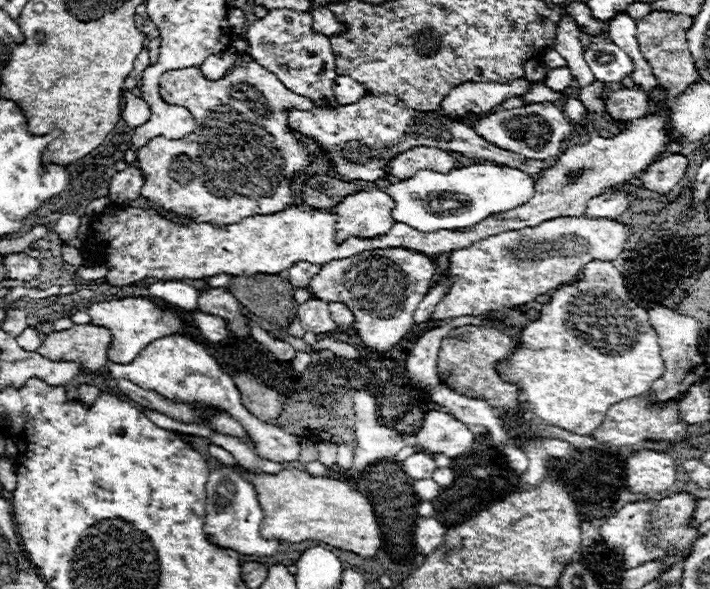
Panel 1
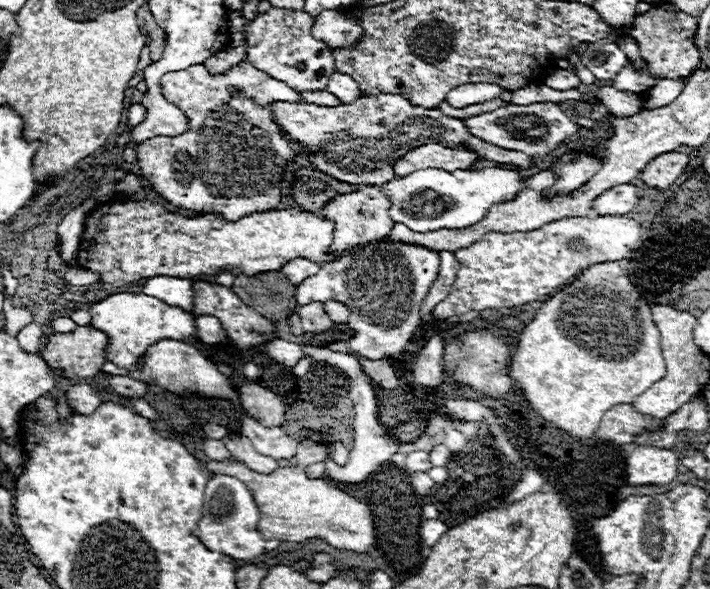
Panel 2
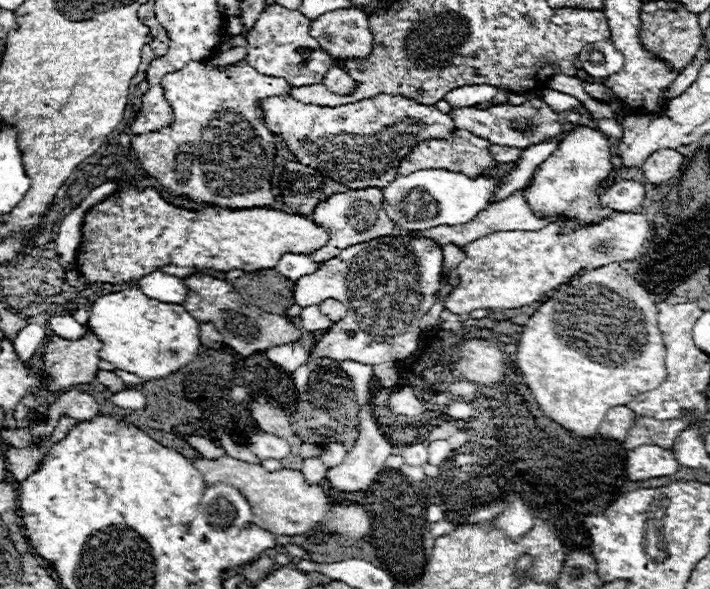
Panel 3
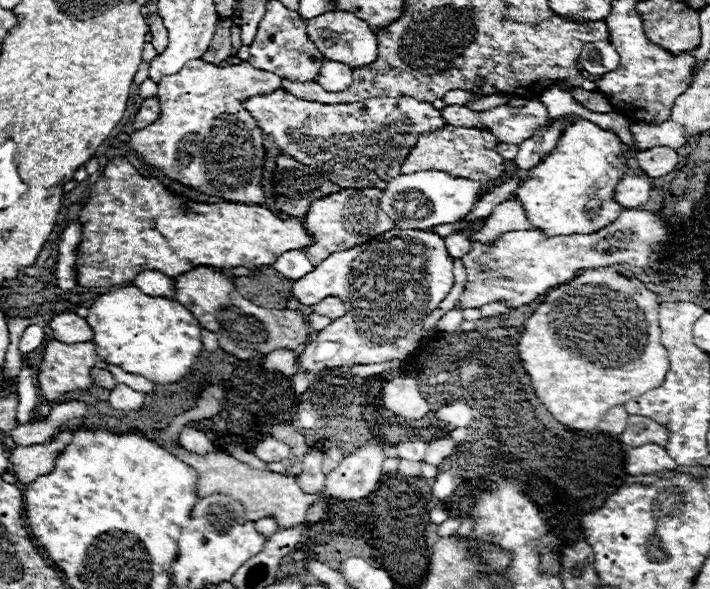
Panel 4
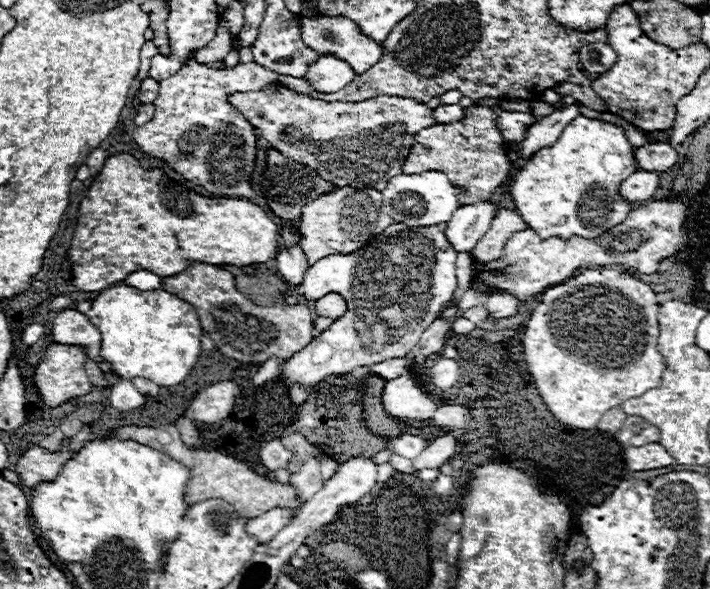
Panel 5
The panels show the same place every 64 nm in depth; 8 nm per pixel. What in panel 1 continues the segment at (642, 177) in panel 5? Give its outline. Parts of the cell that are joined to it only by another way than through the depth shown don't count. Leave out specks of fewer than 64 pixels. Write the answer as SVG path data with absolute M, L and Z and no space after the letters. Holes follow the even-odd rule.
M610 190L604 192L588 202L588 214L590 218L620 218L630 208L632 196L626 190Z

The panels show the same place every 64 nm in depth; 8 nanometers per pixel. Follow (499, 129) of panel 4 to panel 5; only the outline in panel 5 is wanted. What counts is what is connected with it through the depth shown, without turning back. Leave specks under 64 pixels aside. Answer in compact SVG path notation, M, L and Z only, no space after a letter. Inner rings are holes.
M440 104L438 108L432 110L434 114L434 120L436 122L456 122L460 116L462 116L462 108L458 104L452 104L452 106L444 106ZM502 112L498 114L498 126L508 142L522 142L528 134L528 128L534 124L534 116L528 112Z

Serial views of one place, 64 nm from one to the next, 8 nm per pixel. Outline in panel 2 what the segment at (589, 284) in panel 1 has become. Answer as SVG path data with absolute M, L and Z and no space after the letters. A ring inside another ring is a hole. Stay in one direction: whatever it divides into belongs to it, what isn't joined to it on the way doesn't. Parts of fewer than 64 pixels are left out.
M618 262L590 266L580 278L570 286L562 286L536 310L512 354L510 376L520 384L528 402L544 420L566 430L574 438L592 438L606 410L616 404L634 402L636 396L666 376L660 332L652 318L652 306L642 298Z

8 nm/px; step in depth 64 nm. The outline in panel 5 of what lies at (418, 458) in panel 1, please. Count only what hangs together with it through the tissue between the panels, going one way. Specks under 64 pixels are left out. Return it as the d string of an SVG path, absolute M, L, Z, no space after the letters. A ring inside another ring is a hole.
M402 432L398 438L390 440L390 448L398 456L404 456L408 460L414 460L416 456L420 456L426 446L428 444L426 444L426 440L422 436L416 436L416 434L410 434L410 432Z

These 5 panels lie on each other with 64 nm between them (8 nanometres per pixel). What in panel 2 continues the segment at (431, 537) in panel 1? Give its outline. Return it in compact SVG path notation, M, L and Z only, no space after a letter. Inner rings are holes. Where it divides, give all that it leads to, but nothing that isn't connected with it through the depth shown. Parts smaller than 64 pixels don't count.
M424 520L422 528L420 528L420 538L426 540L428 546L434 546L446 530L448 530L448 526L442 520Z

